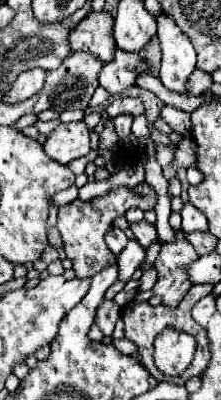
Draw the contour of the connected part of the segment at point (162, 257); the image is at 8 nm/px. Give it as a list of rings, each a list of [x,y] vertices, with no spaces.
[[[183,229],[175,231],[175,241],[163,243],[163,249],[155,261],[157,281],[151,291],[163,299],[165,307],[177,307],[185,293],[193,287],[187,265],[197,259],[199,255],[187,241]]]

